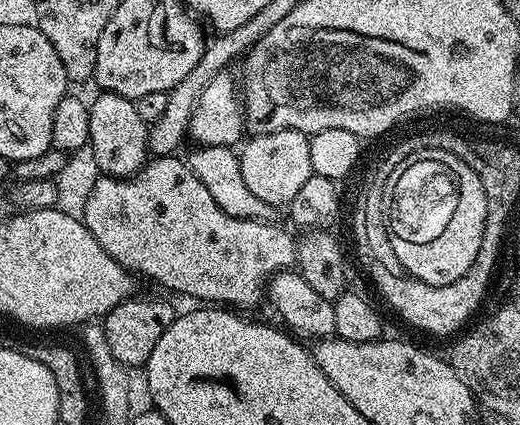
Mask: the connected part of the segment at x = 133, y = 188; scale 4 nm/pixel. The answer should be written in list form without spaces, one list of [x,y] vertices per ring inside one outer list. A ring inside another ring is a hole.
[[[156,156],[144,163],[144,166],[133,174],[131,178],[109,178],[100,176],[94,184],[93,190],[86,200],[85,214],[82,219],[84,227],[94,236],[94,240],[98,240],[98,244],[102,244],[104,251],[110,256],[114,256],[114,260],[118,260],[118,264],[122,264],[124,269],[133,275],[141,274],[144,278],[153,278],[160,286],[165,286],[168,290],[173,290],[176,294],[185,294],[188,298],[201,298],[204,304],[223,304],[228,308],[242,308],[238,306],[256,306],[266,298],[268,283],[272,281],[275,274],[282,270],[290,270],[296,266],[296,244],[297,239],[291,238],[282,227],[276,226],[275,221],[261,222],[259,218],[231,218],[226,212],[222,212],[222,208],[218,208],[218,204],[214,204],[214,196],[210,196],[210,192],[206,189],[206,184],[202,184],[198,180],[198,176],[193,172],[191,165],[187,161],[184,162],[180,156]]]

